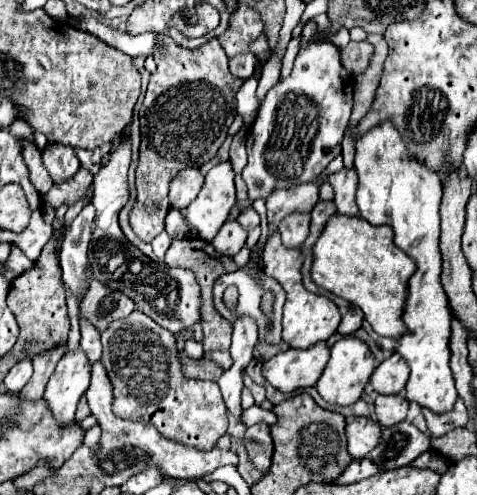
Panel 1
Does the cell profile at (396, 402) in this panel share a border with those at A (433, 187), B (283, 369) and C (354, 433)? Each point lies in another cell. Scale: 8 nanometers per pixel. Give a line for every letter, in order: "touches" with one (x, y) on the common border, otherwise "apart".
A: touches (405, 398)
B: apart
C: touches (377, 421)

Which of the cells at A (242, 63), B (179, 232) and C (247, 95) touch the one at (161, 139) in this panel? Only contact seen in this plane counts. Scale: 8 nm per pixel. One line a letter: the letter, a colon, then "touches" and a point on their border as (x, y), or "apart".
A: touches (228, 67)
B: touches (165, 218)
C: touches (235, 96)

